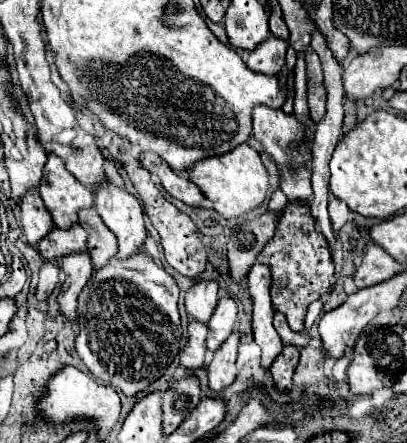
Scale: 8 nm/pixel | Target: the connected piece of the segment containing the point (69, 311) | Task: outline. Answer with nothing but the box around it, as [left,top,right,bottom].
[59,250,93,322]

